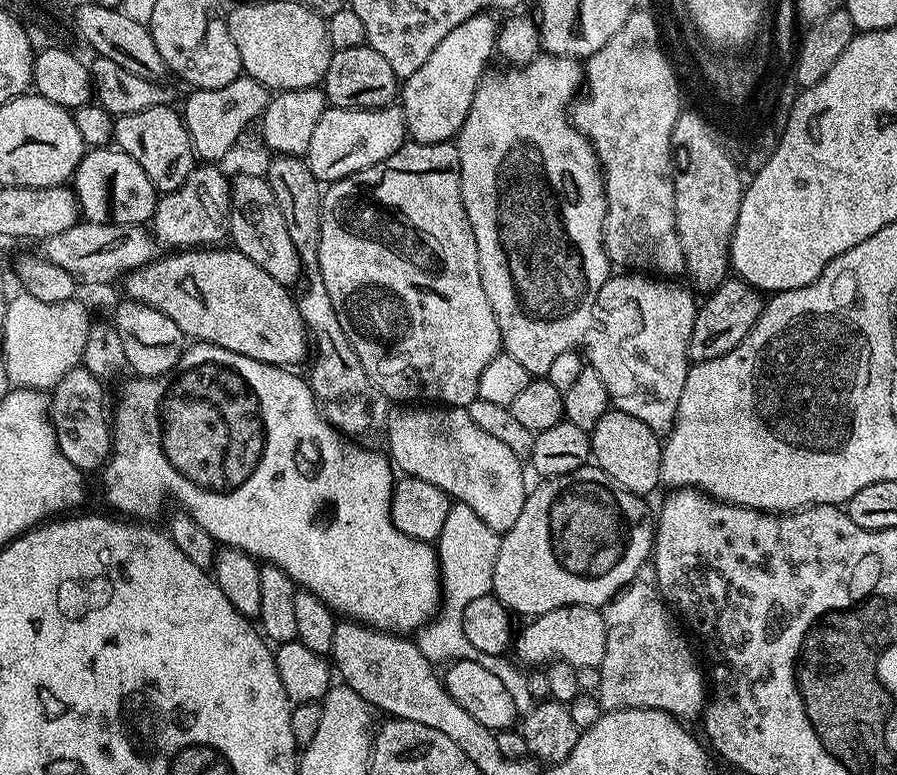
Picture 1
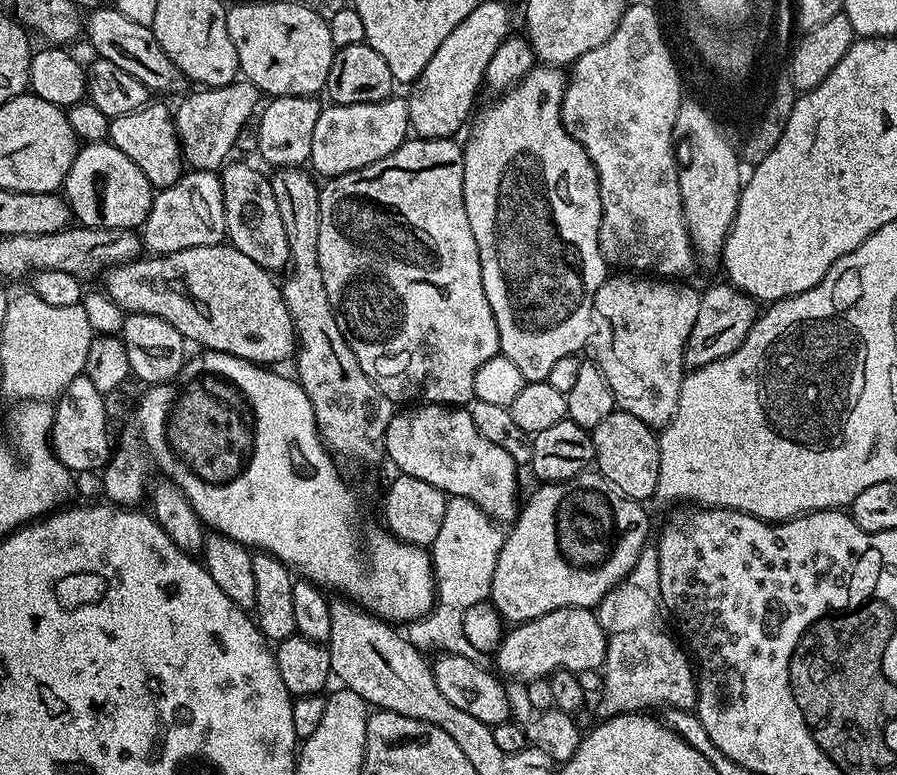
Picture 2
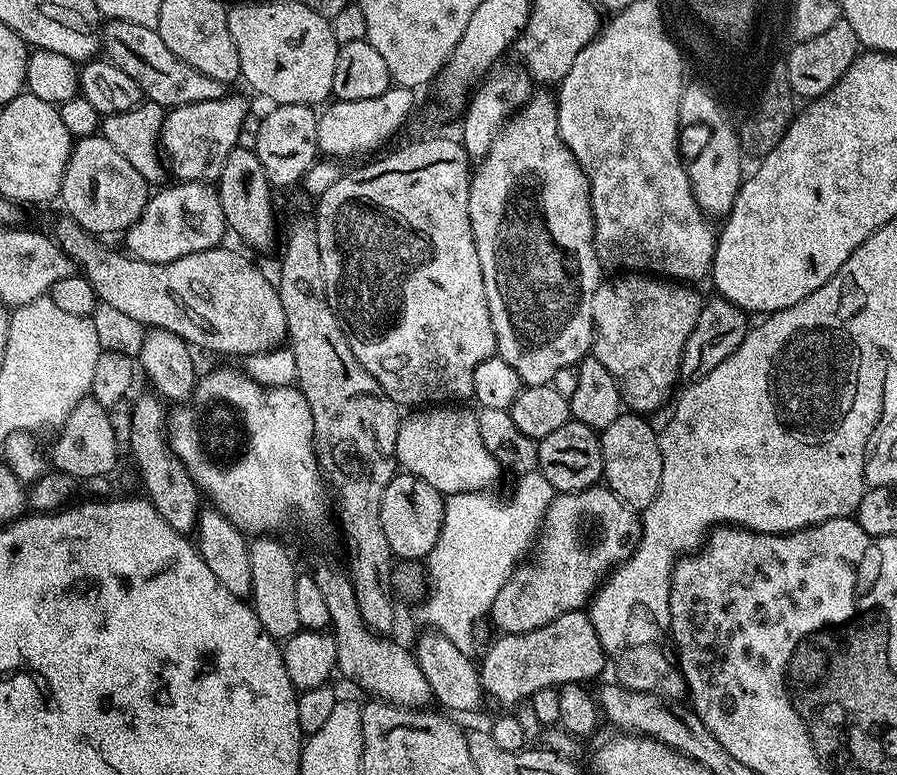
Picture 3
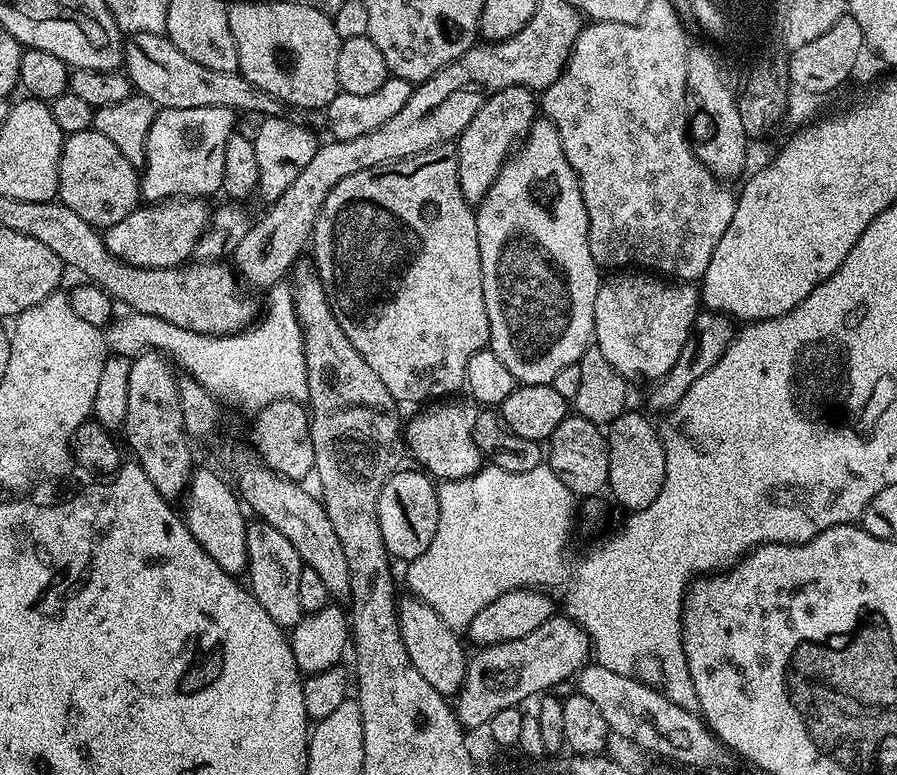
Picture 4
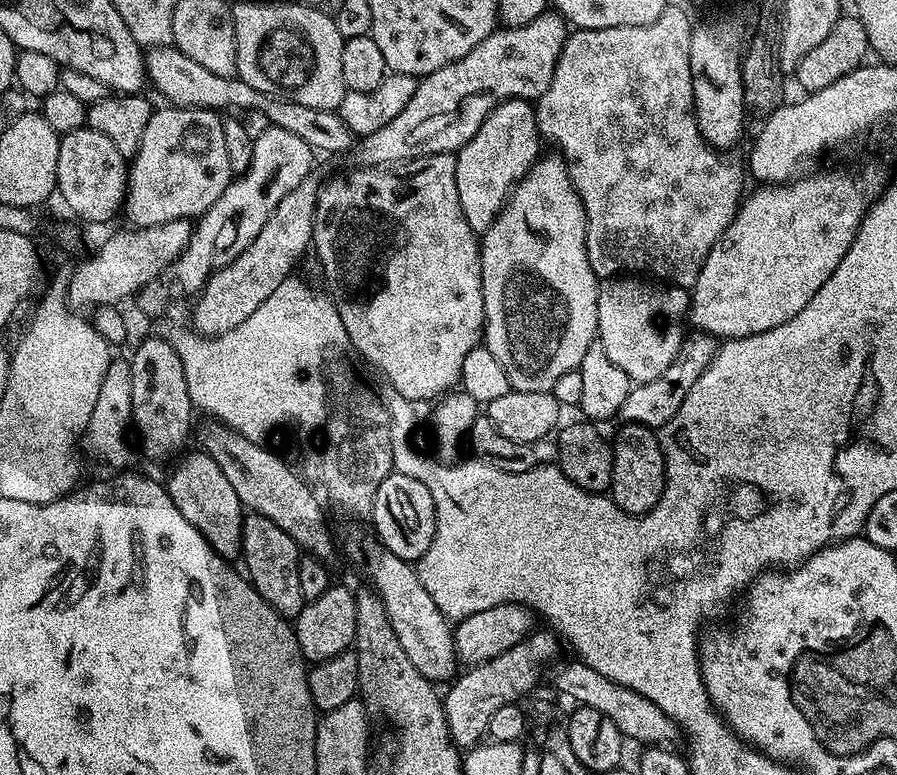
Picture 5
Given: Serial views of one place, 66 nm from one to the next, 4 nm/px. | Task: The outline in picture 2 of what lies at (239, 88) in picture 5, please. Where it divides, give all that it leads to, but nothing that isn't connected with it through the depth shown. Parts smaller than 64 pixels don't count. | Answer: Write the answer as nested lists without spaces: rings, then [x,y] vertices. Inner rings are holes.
[[[115,6],[108,8],[96,8],[86,16],[86,36],[92,43],[95,55],[106,62],[114,62],[114,66],[122,66],[129,74],[134,74],[138,82],[142,82],[149,90],[149,93],[164,92],[175,80],[178,80],[178,73],[174,62],[166,58],[166,50],[158,46],[158,38],[154,38],[151,27],[146,24],[133,22],[126,18]]]

